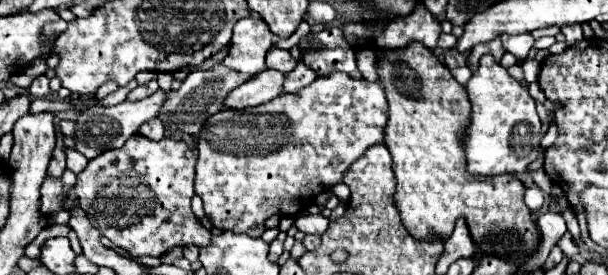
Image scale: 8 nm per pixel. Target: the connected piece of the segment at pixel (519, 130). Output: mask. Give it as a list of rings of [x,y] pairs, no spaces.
[[[490,54],[480,58],[480,68],[466,84],[472,102],[472,122],[466,130],[468,172],[480,176],[526,172],[528,164],[540,152],[540,118],[530,92],[514,80]]]

